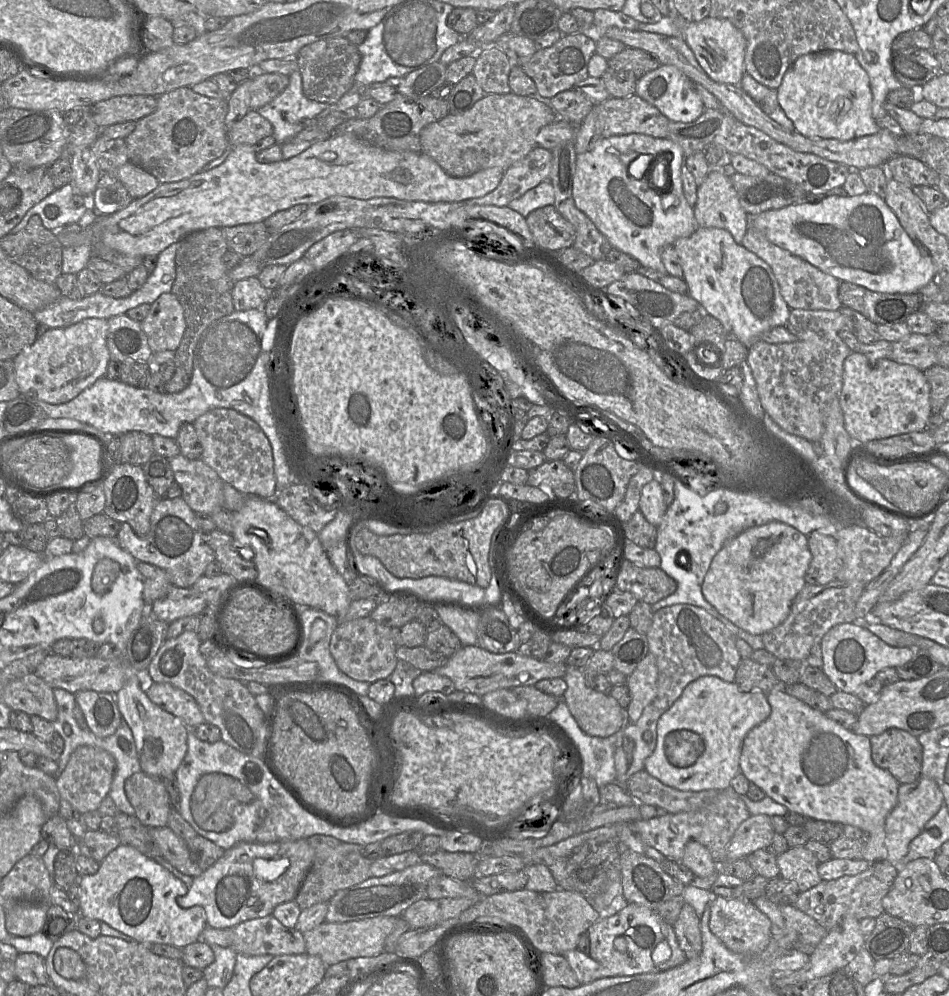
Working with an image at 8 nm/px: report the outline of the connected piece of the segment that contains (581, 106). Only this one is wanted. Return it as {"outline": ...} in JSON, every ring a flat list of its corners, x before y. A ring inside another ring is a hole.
{"outline":[[572,88,552,97,549,106,556,112,558,118,573,125,580,125,592,110,594,102,586,94]]}

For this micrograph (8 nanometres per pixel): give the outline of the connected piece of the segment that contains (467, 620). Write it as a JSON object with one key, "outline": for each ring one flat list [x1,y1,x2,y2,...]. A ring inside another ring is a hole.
{"outline":[[433,604,442,624,449,627,462,645,477,645,477,625,479,616,471,610]]}

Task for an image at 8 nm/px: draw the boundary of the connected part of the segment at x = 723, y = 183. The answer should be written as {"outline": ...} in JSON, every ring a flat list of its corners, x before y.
{"outline":[[712,168,698,187,694,216,697,228,725,229,738,244,749,228,750,216,740,204,731,177,718,168]]}

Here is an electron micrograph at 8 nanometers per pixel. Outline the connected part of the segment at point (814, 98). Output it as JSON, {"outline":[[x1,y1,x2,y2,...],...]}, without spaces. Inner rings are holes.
{"outline":[[825,51,799,57,785,73,777,94,795,130,806,137,848,141,880,129,872,116,869,76,853,54]]}

